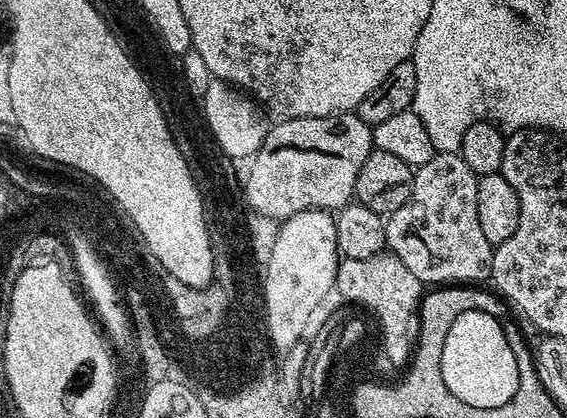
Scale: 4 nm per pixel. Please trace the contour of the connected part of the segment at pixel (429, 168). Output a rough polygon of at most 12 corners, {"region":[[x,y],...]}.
{"region":[[460,154],[414,171],[386,249],[422,285],[490,279],[477,177]]}

